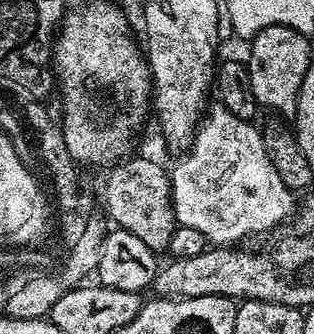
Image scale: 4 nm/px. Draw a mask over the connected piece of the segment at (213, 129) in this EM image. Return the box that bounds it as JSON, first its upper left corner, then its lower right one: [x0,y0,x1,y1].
[169,103,296,247]

